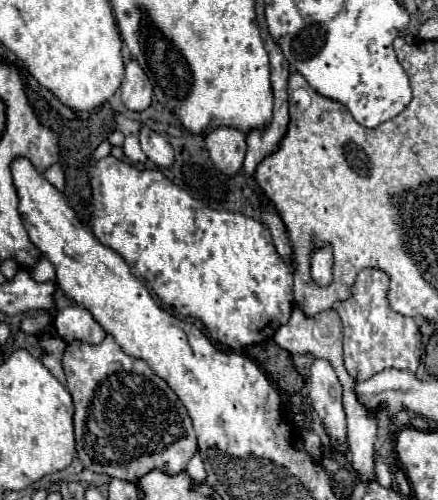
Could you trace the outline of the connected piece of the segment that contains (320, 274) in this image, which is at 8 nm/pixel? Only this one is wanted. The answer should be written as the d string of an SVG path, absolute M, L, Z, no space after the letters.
M329 244L315 248L309 258L311 278L317 286L329 286L333 280L333 248Z

